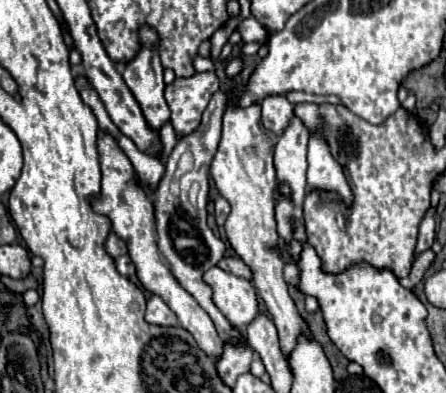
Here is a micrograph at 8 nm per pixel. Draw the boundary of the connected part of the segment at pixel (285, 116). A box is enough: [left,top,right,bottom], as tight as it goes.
[262,96,294,136]

